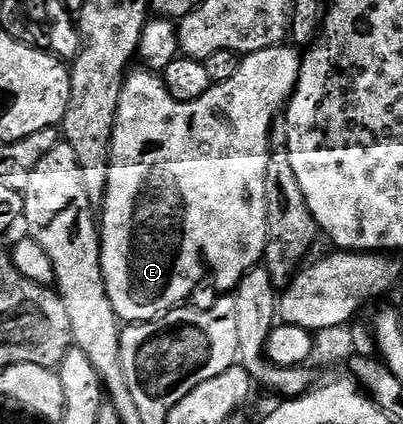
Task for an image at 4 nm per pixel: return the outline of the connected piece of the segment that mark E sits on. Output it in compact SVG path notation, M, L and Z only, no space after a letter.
M293 45L269 46L255 54L245 55L239 61L236 76L232 76L232 80L224 80L224 84L219 86L211 85L210 90L204 92L204 96L200 96L200 100L191 102L181 102L166 93L166 85L162 83L161 77L145 68L138 68L138 71L135 69L122 83L114 135L110 145L108 188L100 207L102 275L108 292L108 300L112 300L112 308L116 312L119 323L137 324L159 321L169 310L177 310L185 303L182 301L205 280L209 270L211 276L214 277L215 288L222 290L218 292L233 292L237 290L240 280L244 280L247 272L255 269L265 259L266 237L268 236L268 200L264 196L264 176L268 176L270 130L294 94L294 86L298 83L301 67L302 54Z

